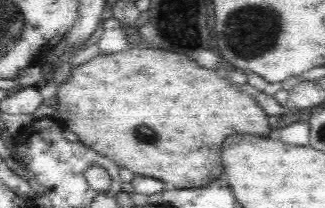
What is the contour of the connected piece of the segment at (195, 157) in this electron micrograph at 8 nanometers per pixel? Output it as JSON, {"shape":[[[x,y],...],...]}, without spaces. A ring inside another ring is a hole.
{"shape":[[[142,48],[126,50],[120,54],[98,56],[88,64],[72,70],[66,84],[56,88],[60,108],[54,116],[56,122],[78,136],[78,142],[114,160],[116,166],[128,168],[134,176],[156,178],[166,190],[190,190],[212,184],[214,178],[222,176],[220,152],[222,144],[230,134],[252,134],[268,138],[272,126],[262,106],[240,86],[232,84],[230,78],[220,78],[216,72],[200,68],[186,56]]]}

